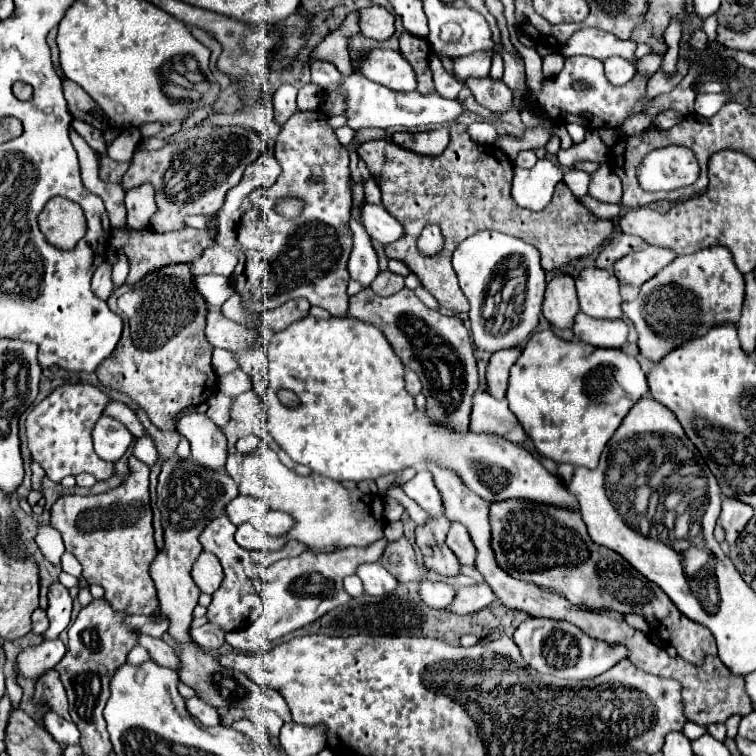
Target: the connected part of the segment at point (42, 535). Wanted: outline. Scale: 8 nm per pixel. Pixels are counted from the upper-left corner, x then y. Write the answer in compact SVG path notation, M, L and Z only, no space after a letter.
M41 526L35 540L37 540L43 556L45 556L51 564L59 566L59 564L61 564L61 554L65 552L61 534L59 534L55 528L51 528L51 526Z

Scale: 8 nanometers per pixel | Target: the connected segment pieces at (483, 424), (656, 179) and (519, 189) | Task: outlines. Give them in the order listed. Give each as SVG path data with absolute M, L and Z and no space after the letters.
M477 390L473 396L473 410L471 410L471 432L481 434L497 434L509 442L525 442L527 436L509 410L507 400L495 400L485 390Z
M667 146L647 154L636 174L641 188L649 192L677 190L697 182L699 162L691 148Z
M547 158L537 160L535 168L531 170L523 170L515 166L511 196L523 208L543 210L553 198L555 184L561 180L563 180L561 166Z

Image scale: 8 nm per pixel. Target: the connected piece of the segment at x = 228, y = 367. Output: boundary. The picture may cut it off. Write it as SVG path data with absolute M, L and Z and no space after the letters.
M215 350L213 352L213 368L215 368L215 372L219 374L219 376L223 376L223 374L229 374L229 372L233 372L233 370L237 370L239 366L237 366L237 360L235 360L235 354L233 352L227 352L227 350Z

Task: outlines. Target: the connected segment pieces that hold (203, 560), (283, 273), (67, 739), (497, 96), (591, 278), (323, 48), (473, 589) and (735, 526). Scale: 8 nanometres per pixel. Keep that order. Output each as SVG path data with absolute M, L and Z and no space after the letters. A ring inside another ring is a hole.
M201 552L201 556L197 558L197 562L191 570L191 578L199 586L201 592L213 594L215 588L219 588L219 584L223 580L223 570L221 570L219 560L215 556L211 556L209 552Z
M307 110L307 112L297 112L295 116L291 116L287 120L287 124L283 124L283 130L279 132L277 136L277 144L275 144L275 158L279 160L283 172L279 176L279 180L271 186L271 188L259 188L255 192L251 192L245 200L243 200L243 216L239 220L239 226L235 228L235 236L233 234L227 234L223 240L219 240L219 244L223 244L227 250L231 250L237 258L239 258L239 264L233 272L233 280L235 280L235 290L241 294L241 298L245 300L243 304L253 312L253 314L261 314L265 310L273 310L277 308L279 304L295 298L295 296L301 296L301 298L307 298L311 306L321 306L325 308L327 312L331 312L331 316L345 316L347 314L347 282L349 282L349 272L347 272L347 260L349 260L349 254L351 254L351 228L349 228L349 220L351 220L351 204L353 204L353 198L351 198L351 170L349 170L349 156L347 156L347 148L337 140L335 136L335 130L327 124L329 116L321 110ZM283 198L297 198L303 202L303 210L299 216L295 218L285 218L277 212L277 204L283 200Z
M45 712L43 714L43 726L45 730L57 740L57 742L63 742L63 744L75 744L79 742L79 730L73 722L67 722L63 718L59 718L55 712Z
M485 76L485 78L467 78L465 84L475 96L475 100L493 114L503 114L511 108L513 92L503 80L493 80Z
M583 268L575 278L575 286L581 312L593 318L621 318L619 280L611 270Z
M359 10L347 14L347 18L341 22L341 26L333 32L329 32L323 42L311 52L311 60L327 60L337 66L337 70L347 78L351 76L354 69L351 66L349 56L349 38L357 34L357 22L359 22Z
M481 582L475 586L459 588L455 592L451 604L445 610L451 614L463 616L463 614L471 614L471 612L477 612L477 610L489 606L493 600L495 600L495 594L491 592L491 588L485 582Z
M723 498L723 512L721 512L719 520L721 520L721 526L725 530L725 536L727 536L729 544L733 544L739 538L739 534L743 532L743 528L751 520L751 516L753 516L751 506L739 504L739 500Z

